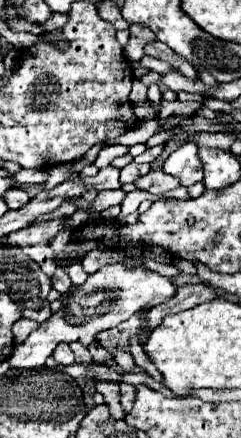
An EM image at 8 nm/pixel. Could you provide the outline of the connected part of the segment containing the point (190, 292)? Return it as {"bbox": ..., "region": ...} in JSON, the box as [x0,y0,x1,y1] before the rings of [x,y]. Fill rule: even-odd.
{"bbox":[164,283,216,315],"region":[[[198,283],[198,285],[182,285],[178,287],[178,295],[172,297],[172,301],[164,303],[164,309],[166,309],[166,315],[170,313],[180,313],[184,309],[192,309],[208,299],[214,299],[216,295],[212,293],[210,287],[206,287],[204,283]]]}

